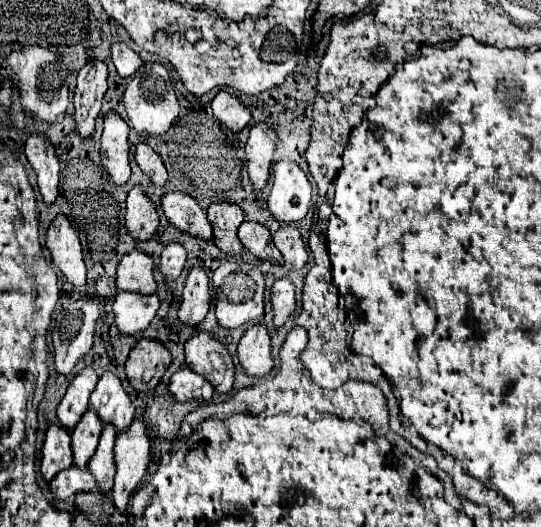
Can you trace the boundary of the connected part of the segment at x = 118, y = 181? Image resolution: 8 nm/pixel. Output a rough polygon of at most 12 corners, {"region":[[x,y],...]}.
{"region":[[111,110],[103,118],[101,162],[111,184],[129,180],[129,126]]}

